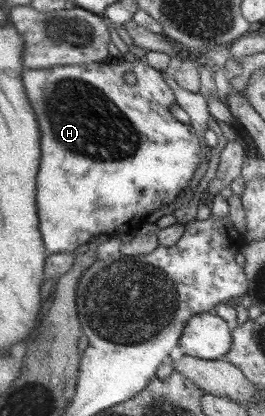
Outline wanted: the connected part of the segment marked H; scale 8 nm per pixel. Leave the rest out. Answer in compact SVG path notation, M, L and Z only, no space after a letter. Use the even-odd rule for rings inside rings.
M109 59L92 62L92 64L70 64L66 66L56 66L49 69L24 69L22 83L26 88L26 95L32 102L32 108L36 112L36 119L40 124L42 132L42 156L37 172L36 203L37 214L39 217L39 230L42 236L43 244L50 255L52 254L75 254L83 248L88 247L88 241L95 235L107 234L117 236L120 233L134 235L139 232L141 225L147 221L147 217L161 207L166 207L176 202L180 193L184 192L190 185L194 172L198 170L203 154L199 138L193 131L192 126L177 120L171 113L170 108L176 104L176 98L172 98L172 92L168 90L166 81L162 73L158 70L152 70L152 67L140 60L128 62L122 60L119 64L113 64ZM134 72L138 77L135 84L126 83L124 74Z

